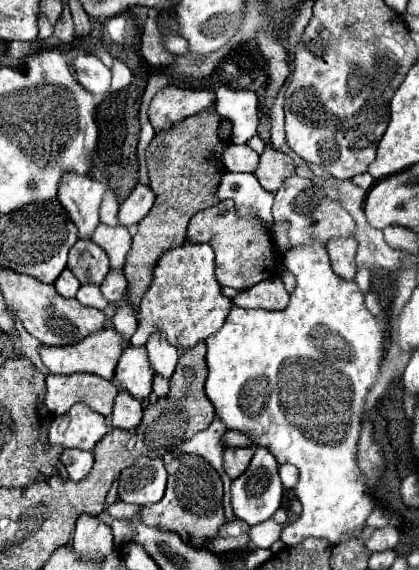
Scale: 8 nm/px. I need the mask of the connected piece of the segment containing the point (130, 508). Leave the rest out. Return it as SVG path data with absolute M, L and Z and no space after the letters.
M117 500L113 506L107 508L107 512L111 514L111 518L135 518L139 508L135 508L133 504L123 504L121 500Z

